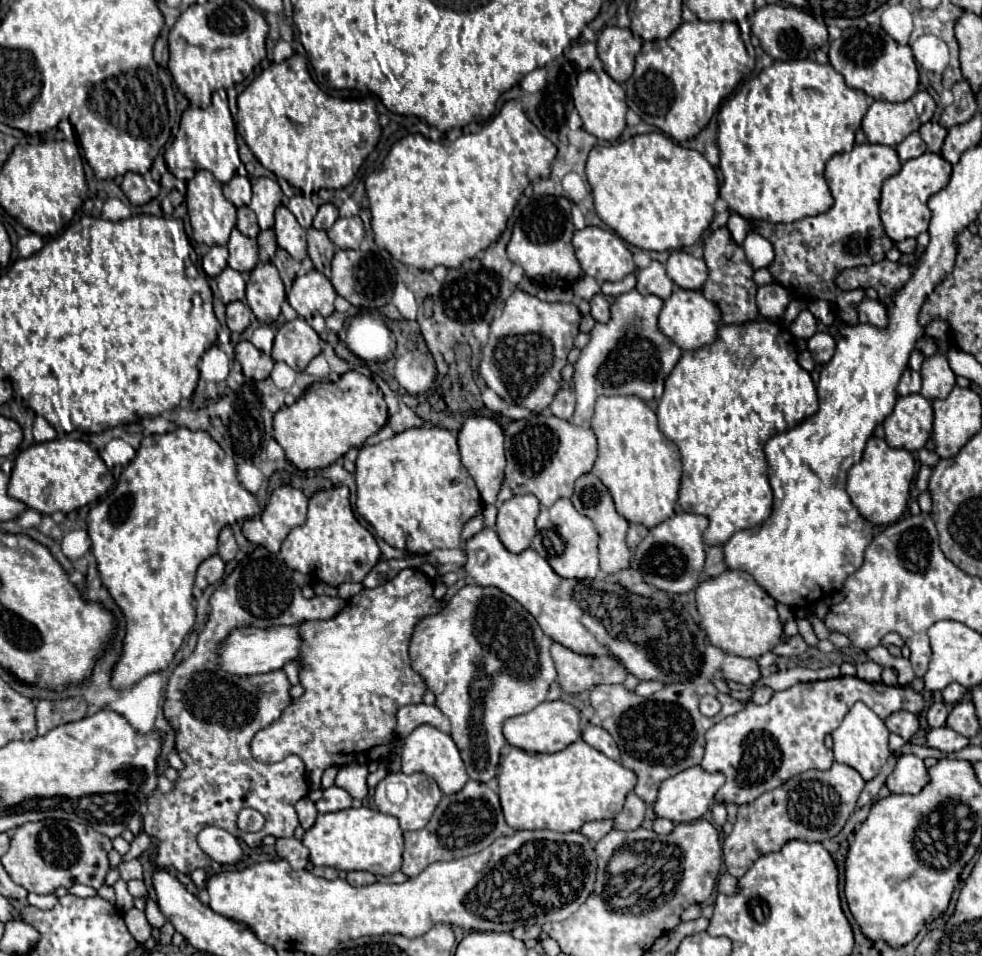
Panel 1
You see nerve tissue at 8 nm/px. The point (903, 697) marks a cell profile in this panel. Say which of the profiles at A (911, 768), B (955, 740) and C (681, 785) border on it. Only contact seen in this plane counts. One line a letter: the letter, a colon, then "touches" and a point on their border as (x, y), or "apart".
A: apart
B: apart
C: touches (718, 772)

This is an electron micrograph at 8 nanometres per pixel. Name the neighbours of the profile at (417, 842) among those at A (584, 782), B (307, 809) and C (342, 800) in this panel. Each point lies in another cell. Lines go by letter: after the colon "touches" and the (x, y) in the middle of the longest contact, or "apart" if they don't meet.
A: touches (502, 811)
B: apart
C: apart

